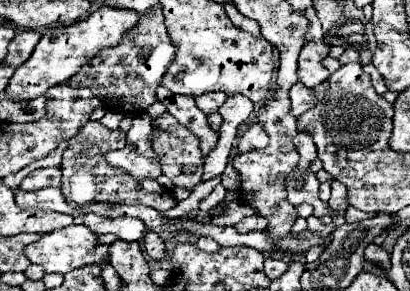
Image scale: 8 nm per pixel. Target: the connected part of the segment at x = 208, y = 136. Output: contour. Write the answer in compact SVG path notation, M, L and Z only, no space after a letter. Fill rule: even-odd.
M163 84L157 86L155 94L157 94L157 100L167 106L167 112L169 112L169 114L173 114L181 124L185 124L193 134L199 136L203 156L209 154L211 148L215 148L215 134L217 134L217 132L209 128L207 116L195 106L193 98L191 98L191 96L173 94L173 92L167 90Z

